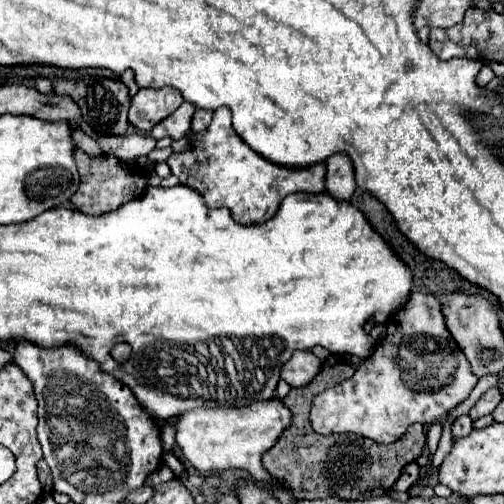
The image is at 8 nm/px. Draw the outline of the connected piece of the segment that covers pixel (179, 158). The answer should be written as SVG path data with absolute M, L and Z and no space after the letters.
M226 106L214 110L214 118L206 128L206 134L190 132L190 140L192 142L186 152L173 153L166 160L172 174L176 174L182 184L200 192L206 206L230 208L232 218L238 224L262 224L270 220L276 214L282 198L292 192L324 192L324 162L320 162L320 166L308 166L308 170L284 170L284 166L272 166L272 162L264 162L264 158L260 158L260 154L256 154L232 130L230 110Z

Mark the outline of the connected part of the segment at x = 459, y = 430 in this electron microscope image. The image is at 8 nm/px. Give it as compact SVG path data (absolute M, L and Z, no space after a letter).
M458 416L458 418L454 420L454 424L452 424L452 436L454 436L454 438L468 436L468 434L472 432L472 426L474 426L474 422L472 422L470 416Z

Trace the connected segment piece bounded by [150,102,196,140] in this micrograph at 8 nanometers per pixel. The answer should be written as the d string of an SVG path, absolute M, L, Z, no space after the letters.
M182 102L180 104L180 110L176 110L176 114L164 118L164 122L160 122L152 132L150 136L160 140L164 136L170 136L174 140L182 138L188 134L190 130L190 120L192 120L192 114L196 112L196 108L190 104L190 102Z

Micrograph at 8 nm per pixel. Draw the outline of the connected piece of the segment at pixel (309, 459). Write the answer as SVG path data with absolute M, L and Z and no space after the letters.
M332 354L330 358L326 358L320 374L312 382L308 382L308 386L292 388L284 398L284 404L292 410L294 420L292 426L284 430L280 440L262 454L262 464L272 474L272 478L286 484L294 496L302 496L304 500L364 500L372 494L386 492L398 480L402 468L414 462L426 446L426 428L422 424L412 424L406 434L392 444L378 444L366 438L320 436L312 430L308 416L314 396L350 378L360 362L362 358L350 354Z

